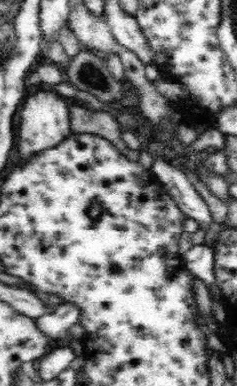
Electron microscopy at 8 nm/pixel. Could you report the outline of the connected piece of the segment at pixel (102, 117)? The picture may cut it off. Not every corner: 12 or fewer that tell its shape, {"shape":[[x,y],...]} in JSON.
{"shape":[[68,101],[70,130],[98,134],[129,160],[122,124],[108,111],[89,110]]}

